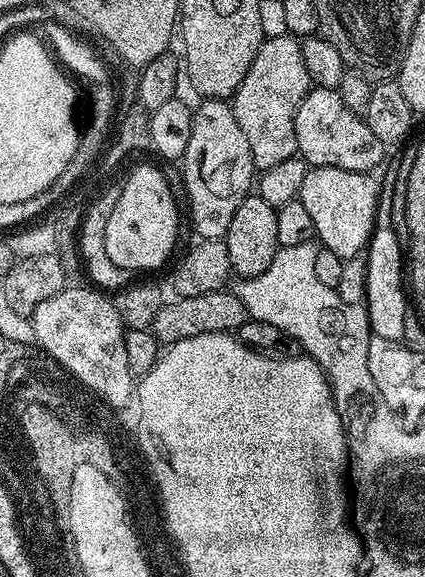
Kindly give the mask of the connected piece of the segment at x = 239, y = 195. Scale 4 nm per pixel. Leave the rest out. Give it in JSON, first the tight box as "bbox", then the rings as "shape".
{"bbox":[182,100,257,239],"shape":[[[204,100],[195,107],[190,128],[190,144],[186,144],[186,152],[182,159],[184,165],[184,190],[188,193],[188,206],[192,209],[192,226],[200,238],[223,239],[230,228],[230,220],[234,220],[234,212],[238,212],[238,204],[249,196],[254,186],[254,175],[257,173],[252,162],[250,143],[234,116],[231,105],[224,100]]]}

